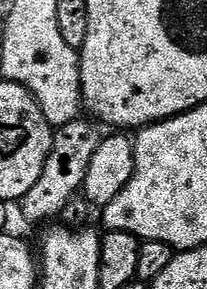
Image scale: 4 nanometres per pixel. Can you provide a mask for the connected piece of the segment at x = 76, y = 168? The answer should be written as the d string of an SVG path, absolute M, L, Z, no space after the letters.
M79 118L70 124L62 125L53 133L50 156L47 157L43 172L38 181L20 201L23 216L30 222L57 219L71 198L79 193L85 180L86 168L100 143L99 127L88 118Z

